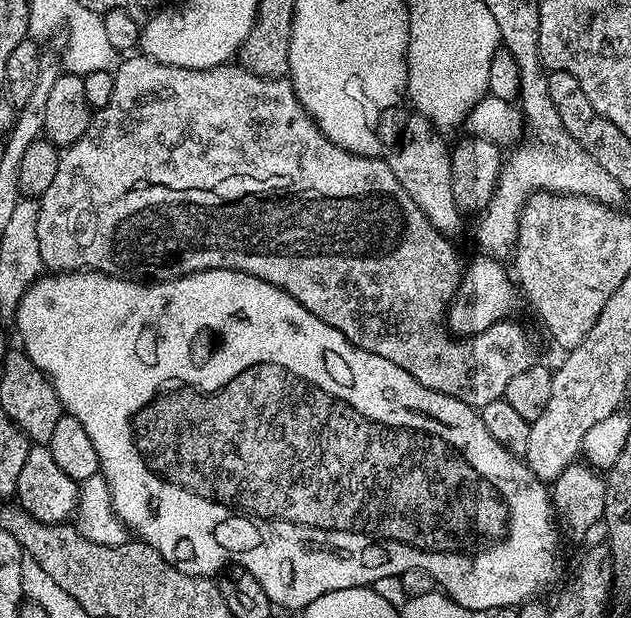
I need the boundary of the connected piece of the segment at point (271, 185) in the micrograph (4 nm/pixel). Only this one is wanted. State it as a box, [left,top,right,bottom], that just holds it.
[36,53,534,409]

